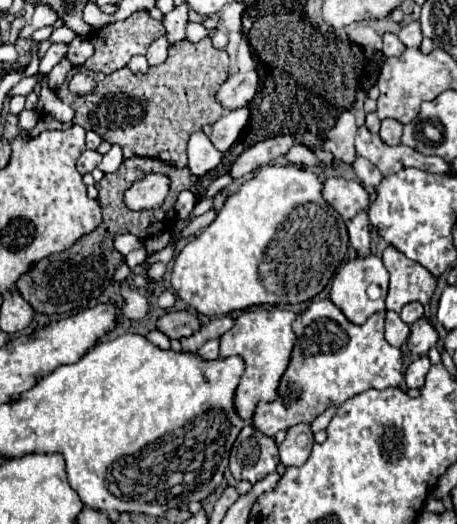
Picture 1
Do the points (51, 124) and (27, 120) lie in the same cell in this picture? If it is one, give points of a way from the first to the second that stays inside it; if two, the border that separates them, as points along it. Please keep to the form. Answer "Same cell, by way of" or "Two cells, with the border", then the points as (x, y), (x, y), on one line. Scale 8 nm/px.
Two cells, with the border (26, 134), (30, 130), (32, 130), (34, 126), (36, 126), (40, 114)

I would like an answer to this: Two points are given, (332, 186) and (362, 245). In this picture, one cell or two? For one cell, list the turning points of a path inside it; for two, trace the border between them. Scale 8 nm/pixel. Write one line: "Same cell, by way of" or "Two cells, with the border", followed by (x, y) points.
Two cells, with the border (346, 222), (354, 218), (354, 216), (356, 216), (358, 212), (361, 212), (362, 210), (367, 210)

